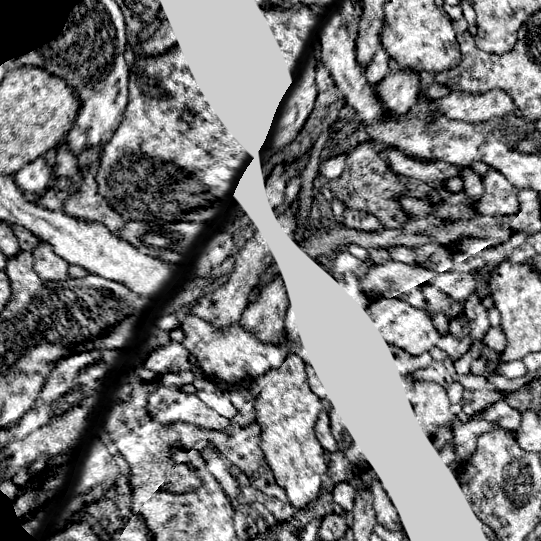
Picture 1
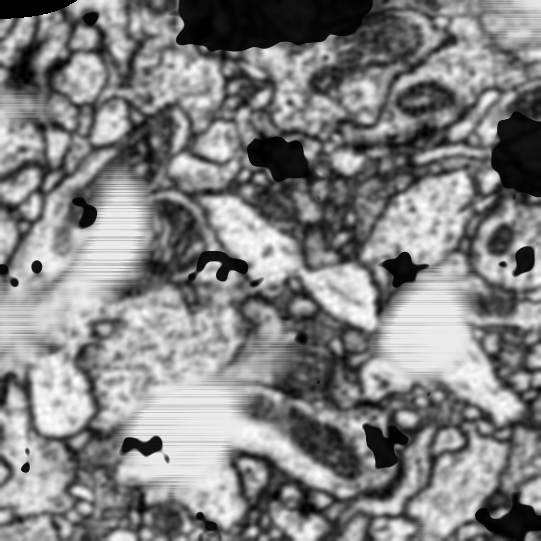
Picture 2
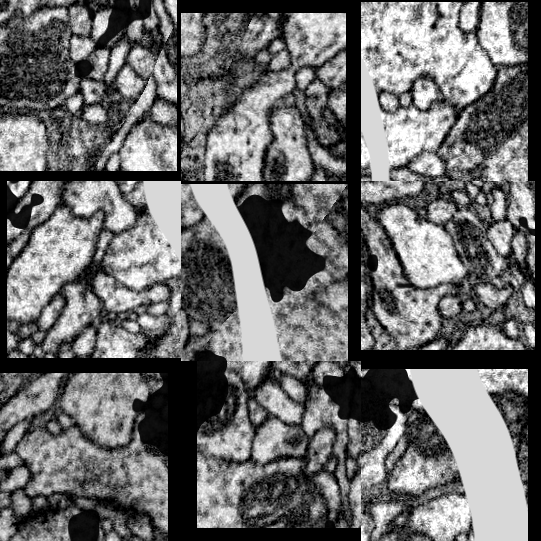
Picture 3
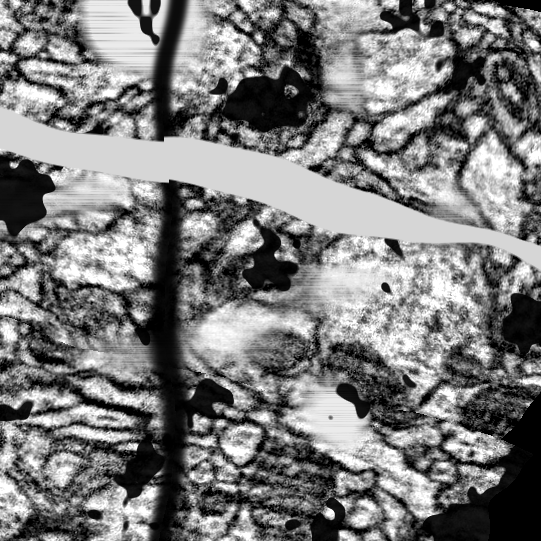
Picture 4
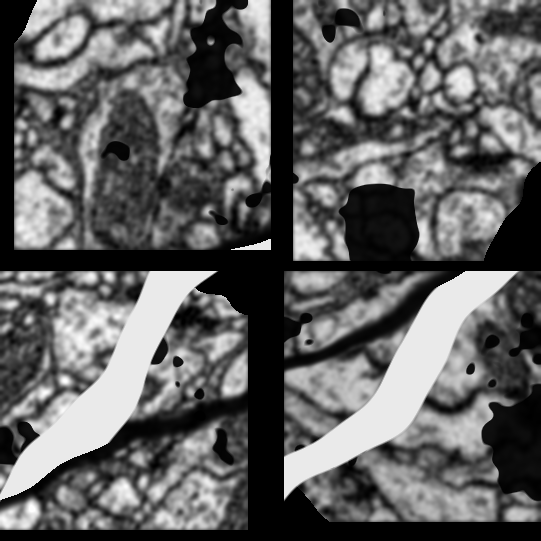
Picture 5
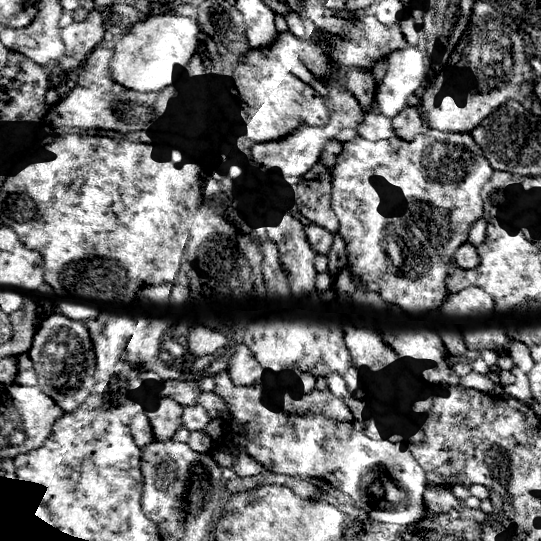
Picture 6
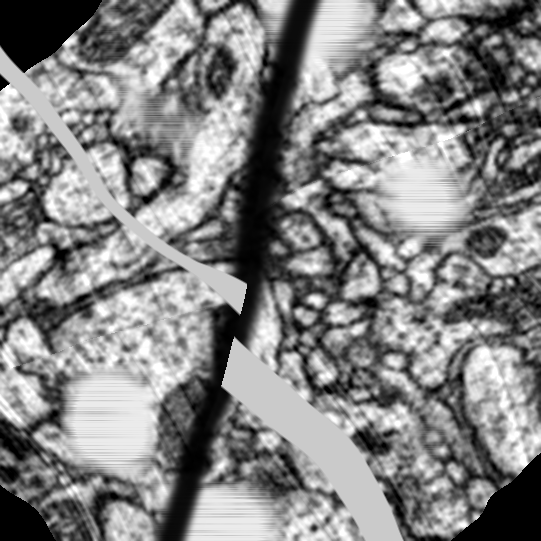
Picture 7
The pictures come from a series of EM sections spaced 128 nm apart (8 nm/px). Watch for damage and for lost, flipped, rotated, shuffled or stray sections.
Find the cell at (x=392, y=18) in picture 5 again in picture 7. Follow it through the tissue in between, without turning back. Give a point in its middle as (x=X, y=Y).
(x=335, y=340)

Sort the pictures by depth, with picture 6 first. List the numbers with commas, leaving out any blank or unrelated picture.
6, 3, 4, 1, 7, 2, 5

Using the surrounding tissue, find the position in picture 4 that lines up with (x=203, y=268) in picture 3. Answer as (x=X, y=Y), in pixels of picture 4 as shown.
(x=379, y=395)

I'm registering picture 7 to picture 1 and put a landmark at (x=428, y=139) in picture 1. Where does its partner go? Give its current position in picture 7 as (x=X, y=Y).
(x=222, y=140)

